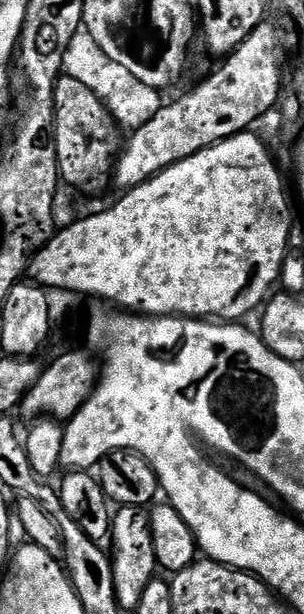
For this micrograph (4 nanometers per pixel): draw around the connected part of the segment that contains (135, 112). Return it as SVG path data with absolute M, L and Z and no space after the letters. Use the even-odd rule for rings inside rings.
M84 29L77 31L75 37L71 37L63 71L64 74L75 77L75 81L83 81L83 85L87 85L91 93L98 95L122 128L136 129L147 125L147 121L151 121L151 117L155 117L155 113L159 113L163 105L162 92L151 89L151 85L143 85L143 81L139 81L135 73L131 73L124 65L111 61L111 57L107 57L107 53L99 49L95 37L91 37L91 33Z

